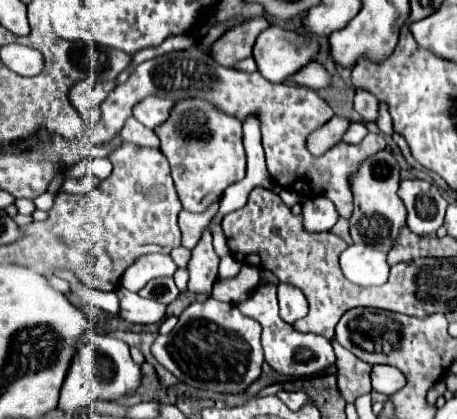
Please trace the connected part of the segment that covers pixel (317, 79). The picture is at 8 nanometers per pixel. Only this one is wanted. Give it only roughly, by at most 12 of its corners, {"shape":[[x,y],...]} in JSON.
{"shape":[[313,62],[299,70],[291,82],[319,90],[331,84],[323,64]]}

